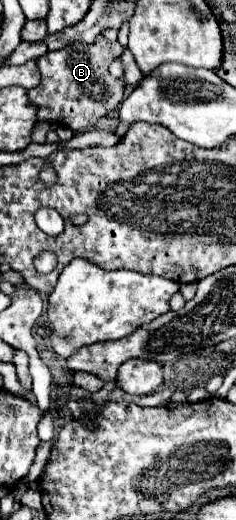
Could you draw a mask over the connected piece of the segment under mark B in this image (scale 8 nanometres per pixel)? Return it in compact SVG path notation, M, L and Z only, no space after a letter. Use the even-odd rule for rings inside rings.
M106 37L96 39L96 43L74 43L60 51L50 51L42 55L36 63L42 73L42 83L28 91L28 97L38 105L40 121L54 121L58 125L70 127L72 131L90 129L100 117L112 113L124 99L126 83L114 79L108 73L114 57L122 55L124 47L118 41L108 41Z

